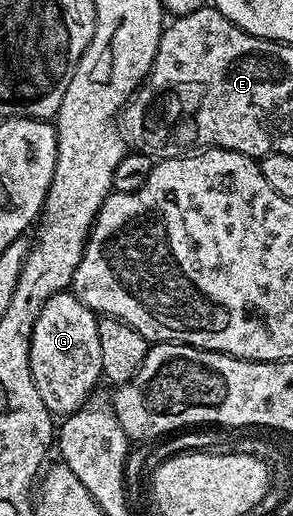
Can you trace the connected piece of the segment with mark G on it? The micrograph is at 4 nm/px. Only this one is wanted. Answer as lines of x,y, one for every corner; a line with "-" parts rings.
71,290
60,291
56,295
52,295
46,301
46,305
38,313
38,321
34,325
34,331
32,333
32,340
30,341
30,373
34,373
34,385
38,385
38,393
42,393
44,398
44,404
46,409
52,412
56,417
67,417
72,414
73,411
78,411
89,402
92,390
96,387
96,382
101,382
102,376
100,370
102,369
102,348
98,345
98,325
100,319
95,311
89,309
77,295
72,294

